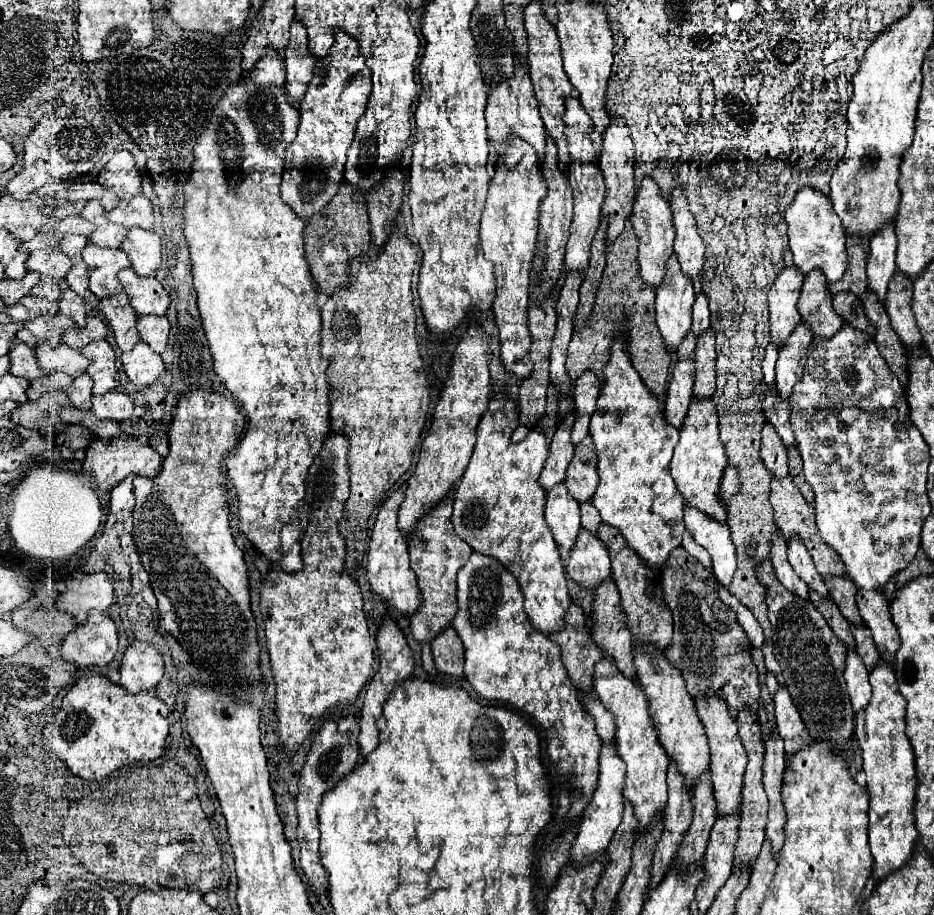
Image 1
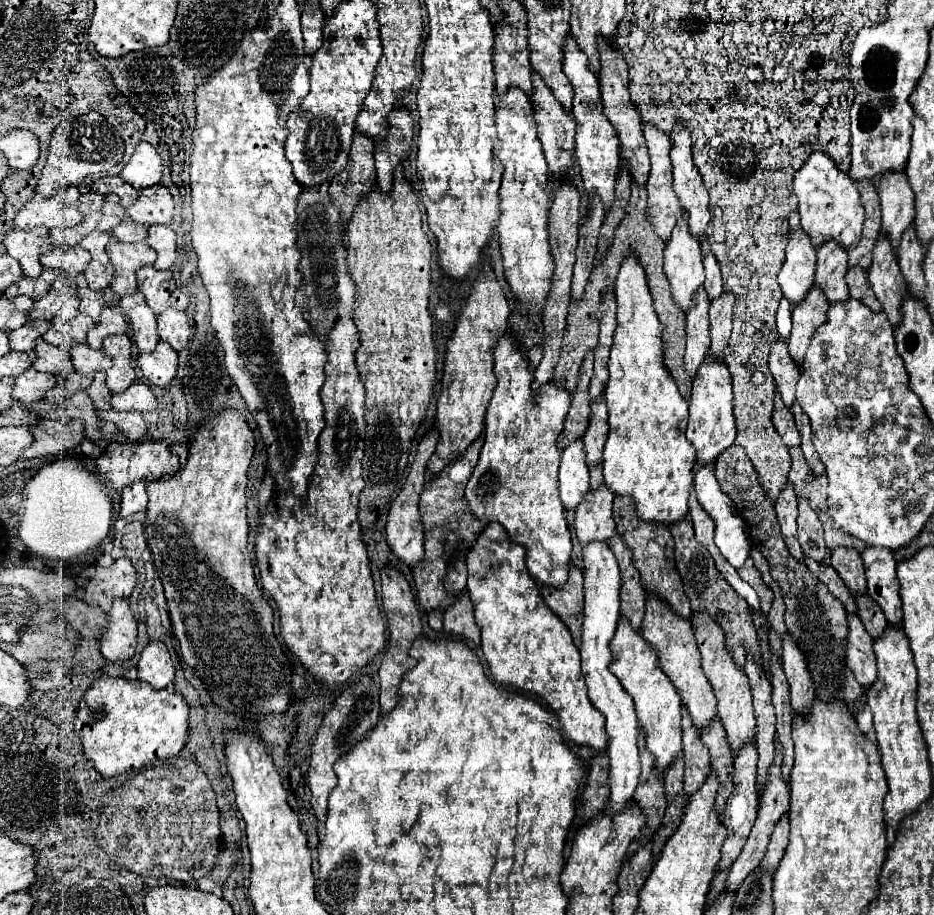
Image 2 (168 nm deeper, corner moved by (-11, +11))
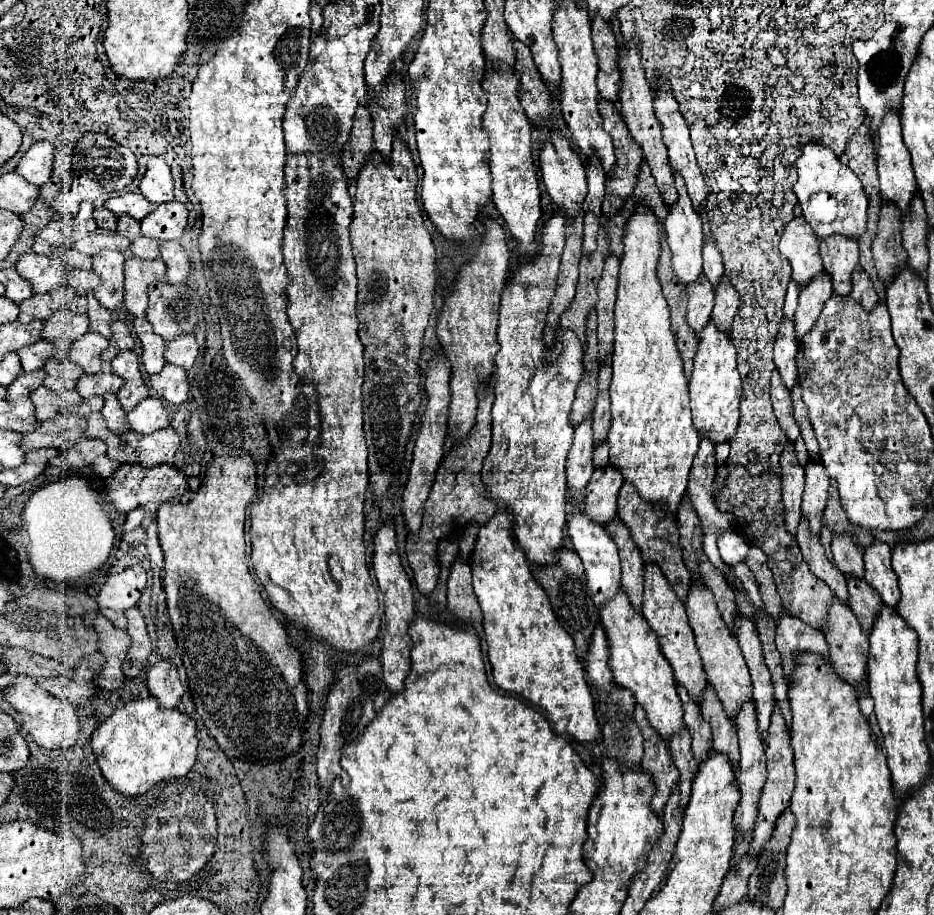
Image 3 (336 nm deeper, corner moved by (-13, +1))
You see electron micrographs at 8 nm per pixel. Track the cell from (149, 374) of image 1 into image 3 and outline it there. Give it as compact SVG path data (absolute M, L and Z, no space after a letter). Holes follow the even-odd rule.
M166 364L162 372L150 376L150 386L168 402L182 404L188 400L186 370L174 364Z

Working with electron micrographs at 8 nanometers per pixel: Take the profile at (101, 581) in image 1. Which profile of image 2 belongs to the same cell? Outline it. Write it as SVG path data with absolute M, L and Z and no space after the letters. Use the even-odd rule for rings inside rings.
M128 558L116 560L112 566L96 566L94 578L86 584L82 600L86 604L100 606L104 612L110 610L114 598L128 598L136 584L136 570Z

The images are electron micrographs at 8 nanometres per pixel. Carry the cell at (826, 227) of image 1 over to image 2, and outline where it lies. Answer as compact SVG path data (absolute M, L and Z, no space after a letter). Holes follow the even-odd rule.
M812 154L808 162L794 174L794 194L798 196L802 230L810 236L814 248L820 248L830 240L846 250L858 246L864 224L862 200L856 184L836 168L832 158L826 154Z

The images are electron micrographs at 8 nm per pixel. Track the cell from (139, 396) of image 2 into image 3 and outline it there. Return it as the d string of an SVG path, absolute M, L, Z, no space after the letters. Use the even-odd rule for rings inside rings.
M158 398L142 400L132 412L128 412L128 422L132 424L134 432L152 434L168 426L168 412Z

